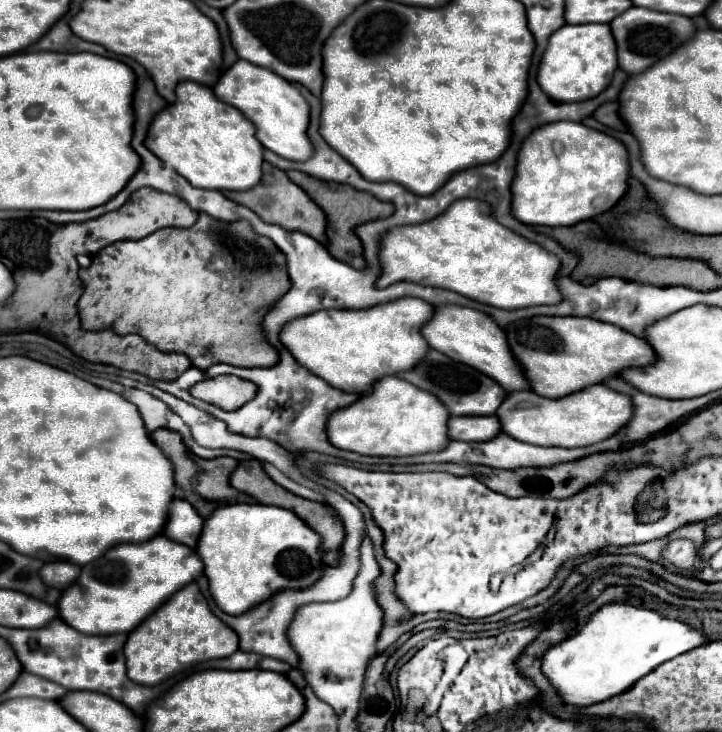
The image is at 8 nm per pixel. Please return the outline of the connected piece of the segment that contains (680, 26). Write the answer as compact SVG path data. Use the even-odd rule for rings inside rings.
M630 7L622 15L618 15L612 23L612 35L618 45L618 65L628 75L638 75L652 67L656 61L664 59L672 51L676 51L682 43L688 43L694 33L696 25L690 17L684 15L672 15L672 13L660 13L644 7Z

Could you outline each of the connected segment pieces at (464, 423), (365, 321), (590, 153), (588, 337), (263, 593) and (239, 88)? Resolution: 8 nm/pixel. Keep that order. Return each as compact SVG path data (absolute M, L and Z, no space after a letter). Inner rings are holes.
M496 415L451 416L448 423L450 439L462 439L462 441L494 439L500 431L502 431L502 425Z
M414 297L370 307L368 311L316 311L316 315L288 323L280 333L280 341L292 349L298 363L304 363L304 367L332 387L346 393L368 395L382 377L412 371L412 367L426 359L430 345L420 331L432 317L434 307Z
M558 121L538 127L524 141L524 147L518 155L518 163L520 171L516 167L516 179L512 183L512 213L516 213L516 219L526 225L576 225L580 221L588 221L596 215L610 211L628 191L630 159L626 145L616 137L590 129L582 123Z
M530 317L508 325L508 343L524 367L530 389L548 399L562 399L608 377L618 377L628 367L656 363L656 353L646 339L620 327L584 317Z
M236 503L218 507L204 523L204 535L200 537L196 553L200 559L204 559L204 573L210 579L210 593L216 605L228 615L242 615L252 607L268 601L282 589L308 589L322 577L324 569L320 535L306 527L306 523L298 515L292 515L292 511L260 503Z
M238 59L230 69L222 73L214 87L214 95L220 101L242 111L256 125L256 135L266 149L298 163L308 161L314 155L314 145L308 137L310 107L300 91L290 81L278 77L274 71Z

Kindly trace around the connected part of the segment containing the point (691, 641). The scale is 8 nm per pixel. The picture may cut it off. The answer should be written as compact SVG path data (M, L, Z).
M608 603L596 611L576 635L548 649L542 671L566 703L588 707L628 691L632 683L654 671L660 663L700 643L706 643L704 635L696 635L696 631L684 627L680 621L670 621L648 609Z

